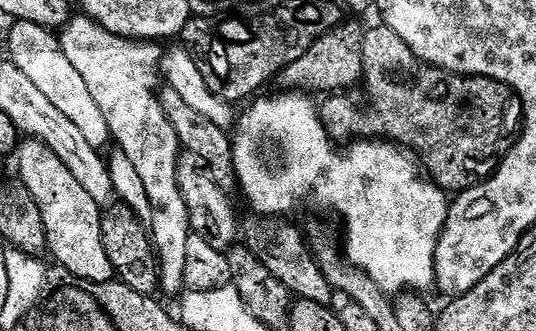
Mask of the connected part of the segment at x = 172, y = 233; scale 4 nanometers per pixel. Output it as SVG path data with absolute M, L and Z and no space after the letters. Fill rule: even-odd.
M72 18L62 28L63 52L69 57L69 61L73 61L77 73L85 77L85 85L89 85L89 93L93 93L97 105L101 105L114 140L117 143L119 141L122 153L131 159L137 173L144 179L145 189L154 207L153 241L159 256L161 287L164 292L167 290L169 294L178 296L185 287L189 260L189 214L181 190L181 163L175 160L175 154L181 151L181 144L174 134L169 133L159 139L159 147L155 147L159 155L155 155L155 151L147 155L147 147L151 147L155 139L139 135L139 131L143 131L143 127L151 127L151 123L162 129L169 127L166 113L159 115L162 104L151 103L151 87L157 91L161 87L161 75L158 70L155 72L155 66L158 68L164 62L164 48L155 41L126 39L121 35L114 35L94 19L82 18ZM139 143L143 143L143 159L139 159Z

